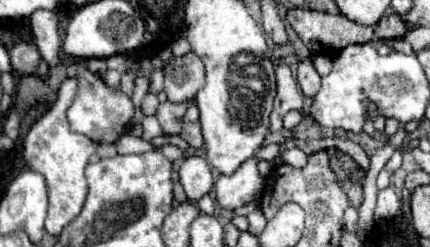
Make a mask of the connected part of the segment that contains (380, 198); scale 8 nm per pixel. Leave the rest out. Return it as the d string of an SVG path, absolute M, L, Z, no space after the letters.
M393 187L379 189L379 193L377 193L377 207L375 207L375 221L379 223L383 219L395 217L399 209L401 209L401 199L393 191Z

